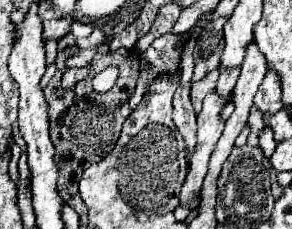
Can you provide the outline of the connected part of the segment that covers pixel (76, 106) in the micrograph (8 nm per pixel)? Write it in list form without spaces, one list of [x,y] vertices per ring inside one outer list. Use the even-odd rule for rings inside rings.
[[[72,34],[64,36],[58,42],[58,56],[56,56],[56,74],[54,78],[48,82],[48,86],[44,88],[44,98],[48,102],[48,120],[50,120],[50,138],[54,144],[54,158],[58,164],[58,192],[64,198],[64,202],[68,202],[70,206],[80,204],[78,198],[78,180],[84,172],[84,164],[88,164],[90,160],[90,150],[86,146],[104,146],[104,154],[110,146],[116,144],[122,124],[130,114],[130,106],[128,100],[134,94],[134,86],[138,82],[138,72],[140,72],[140,52],[138,50],[108,50],[108,44],[100,44],[98,52],[94,54],[94,58],[86,64],[86,68],[90,68],[90,76],[86,76],[86,80],[80,80],[76,84],[76,88],[66,90],[62,88],[62,76],[68,70],[66,68],[66,60],[68,56],[78,54],[80,48],[76,44],[76,38]],[[116,64],[120,68],[120,76],[114,84],[112,90],[108,92],[96,92],[92,88],[92,78],[96,72],[104,70],[106,66]]]

